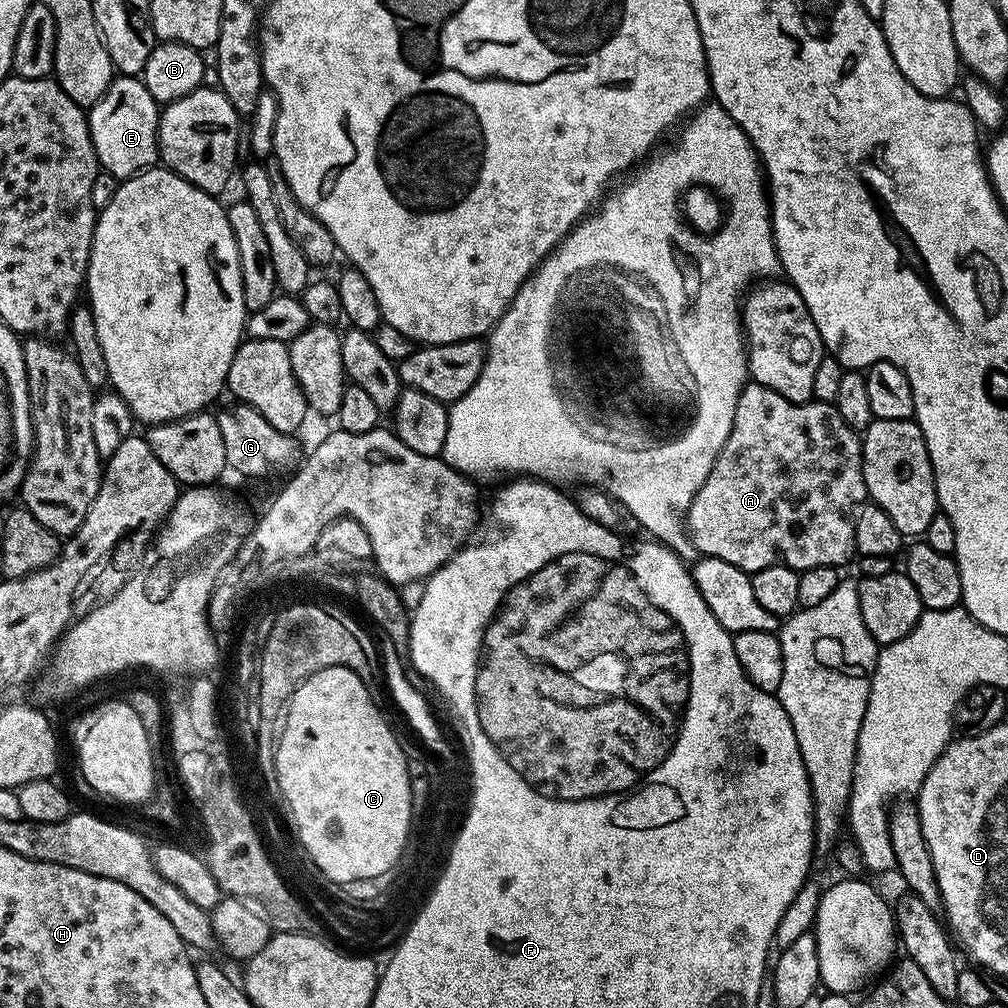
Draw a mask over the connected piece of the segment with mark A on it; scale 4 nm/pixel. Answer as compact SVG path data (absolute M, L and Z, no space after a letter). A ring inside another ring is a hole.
M748 382L740 392L738 406L734 410L734 422L730 426L730 434L726 438L718 458L714 458L714 466L710 466L710 474L706 474L706 482L702 482L698 494L694 494L694 498L690 502L686 531L689 540L692 541L693 549L700 556L722 558L722 562L730 562L730 566L738 566L743 572L749 574L775 564L784 564L788 568L797 570L814 566L836 568L854 556L856 546L854 521L860 505L865 503L867 496L868 487L864 481L864 450L861 437L850 426L846 426L846 422L842 422L842 414L838 414L835 403L795 404L782 398L782 394L778 394L766 386Z

